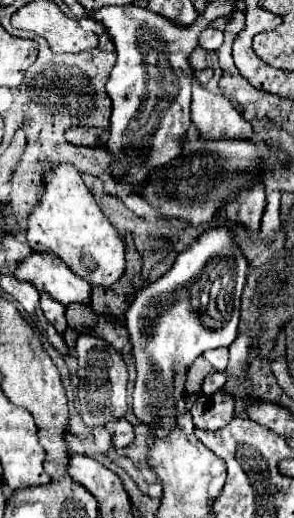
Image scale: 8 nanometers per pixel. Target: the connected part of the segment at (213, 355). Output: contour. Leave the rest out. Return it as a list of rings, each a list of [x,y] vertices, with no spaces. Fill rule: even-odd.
[[[219,349],[219,351],[211,351],[211,353],[203,353],[203,357],[205,357],[217,371],[225,371],[227,359],[229,359],[229,351],[227,351],[227,349]]]

